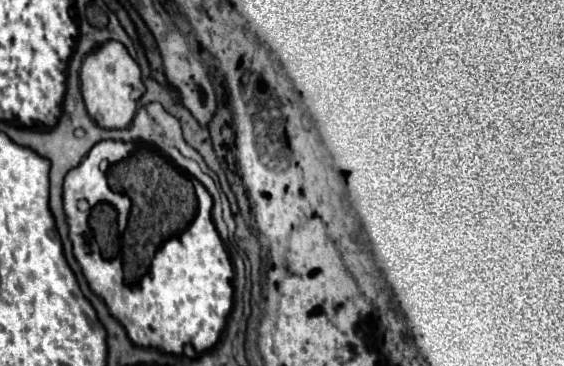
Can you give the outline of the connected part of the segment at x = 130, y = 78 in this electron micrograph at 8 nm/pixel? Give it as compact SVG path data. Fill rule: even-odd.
M107 42L91 52L81 66L81 94L89 116L109 130L127 128L137 112L137 102L145 94L145 84L141 80L141 70L137 62L129 56L121 42Z

